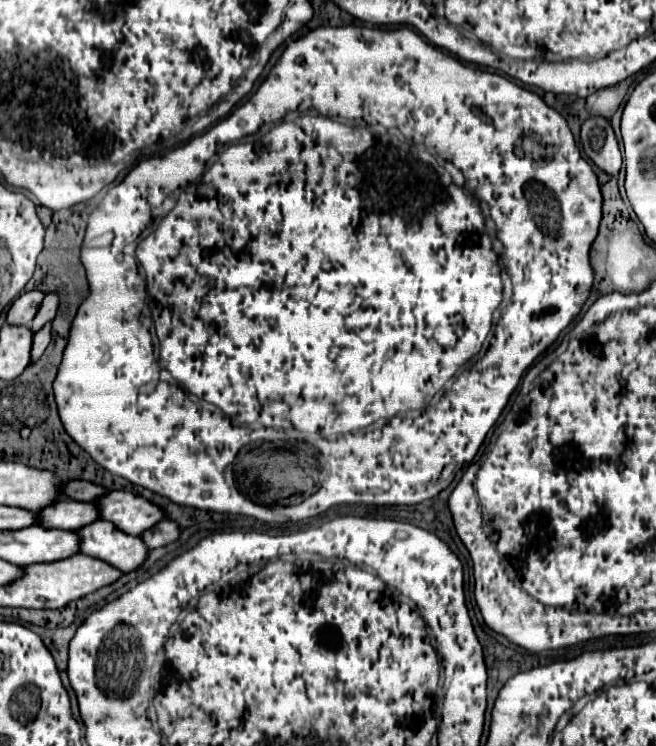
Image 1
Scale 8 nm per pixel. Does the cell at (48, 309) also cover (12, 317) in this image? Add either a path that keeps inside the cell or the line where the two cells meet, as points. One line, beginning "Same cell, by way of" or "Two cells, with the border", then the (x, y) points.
Two cells, with the border (30, 326), (31, 322), (33, 321), (33, 318), (35, 318), (37, 312), (39, 311), (39, 308), (41, 307), (42, 301), (44, 300), (46, 293)

